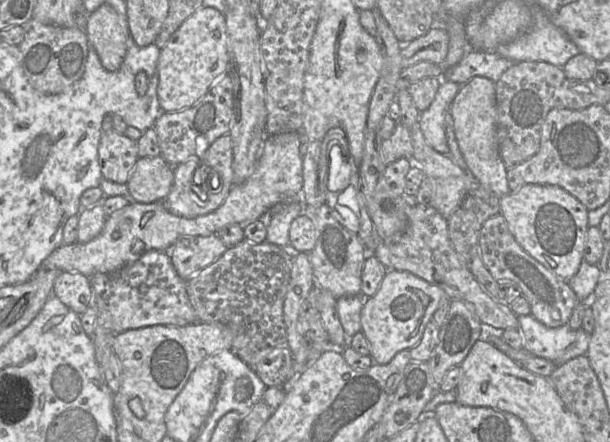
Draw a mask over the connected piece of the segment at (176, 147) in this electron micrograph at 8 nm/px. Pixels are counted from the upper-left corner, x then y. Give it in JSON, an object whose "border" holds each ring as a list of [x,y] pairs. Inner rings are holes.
{"border":[[[226,73],[193,106],[181,111],[161,113],[152,126],[158,137],[160,155],[169,165],[177,166],[195,156],[198,138],[205,139],[211,144],[222,135],[228,134],[231,127],[234,101],[233,79],[229,73]]]}

